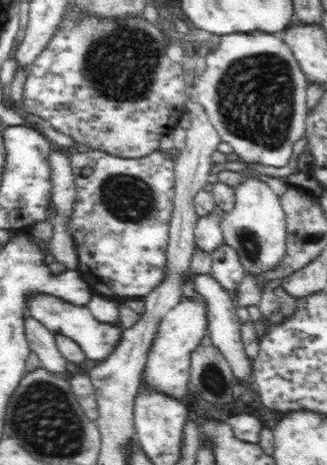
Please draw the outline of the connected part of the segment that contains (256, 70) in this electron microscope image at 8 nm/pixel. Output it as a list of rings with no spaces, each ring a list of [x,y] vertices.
[[[253,31],[221,36],[219,47],[207,57],[207,71],[195,75],[190,93],[195,101],[205,106],[220,141],[226,143],[237,157],[245,157],[237,162],[237,167],[285,167],[293,157],[293,145],[305,135],[308,84],[309,79],[279,33]]]

